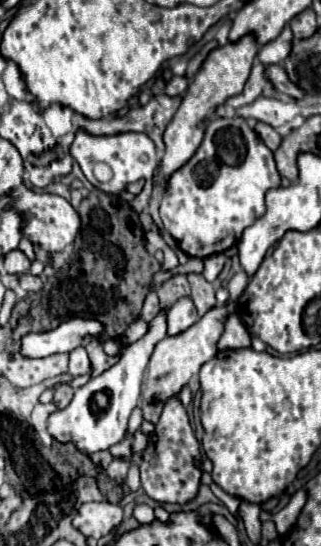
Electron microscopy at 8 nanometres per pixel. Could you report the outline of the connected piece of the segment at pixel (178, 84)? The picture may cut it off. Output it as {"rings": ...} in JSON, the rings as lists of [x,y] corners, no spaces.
{"rings":[[[173,75],[171,81],[167,83],[165,87],[165,93],[167,95],[183,95],[187,91],[187,77],[185,75]]]}

